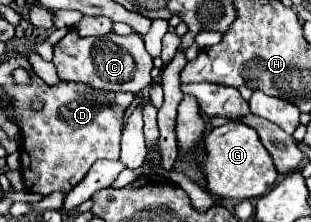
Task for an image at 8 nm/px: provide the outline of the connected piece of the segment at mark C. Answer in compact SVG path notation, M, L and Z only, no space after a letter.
M70 29L56 45L54 45L54 59L52 63L58 69L58 75L64 81L82 81L94 89L104 89L104 91L126 91L126 93L140 93L142 89L146 89L152 83L150 71L152 71L152 57L148 55L148 51L144 49L144 41L140 35L130 33L126 37L122 35L100 35L100 37L80 37L76 29Z

